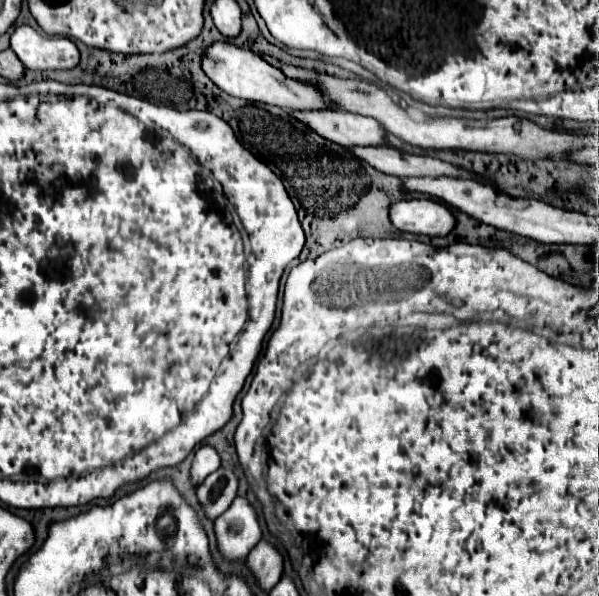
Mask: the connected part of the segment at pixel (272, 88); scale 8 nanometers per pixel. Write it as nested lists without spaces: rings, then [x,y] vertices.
[[[214,41],[210,43],[200,59],[200,65],[204,73],[212,79],[214,85],[218,85],[222,91],[226,91],[232,97],[240,97],[246,101],[260,101],[284,109],[326,109],[322,95],[318,89],[310,83],[300,83],[294,79],[284,77],[278,69],[268,65],[264,59],[258,59],[256,53],[250,49],[238,47],[230,41]]]

